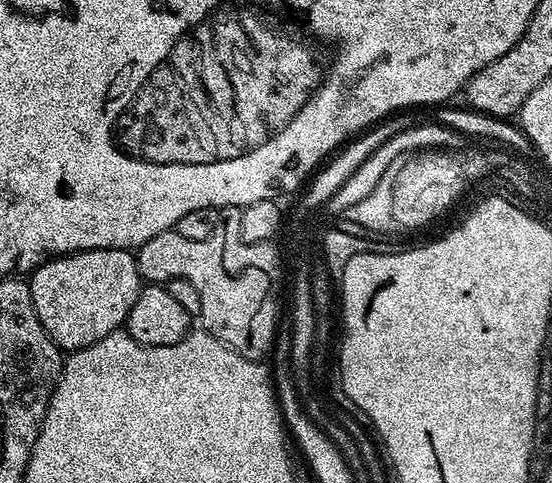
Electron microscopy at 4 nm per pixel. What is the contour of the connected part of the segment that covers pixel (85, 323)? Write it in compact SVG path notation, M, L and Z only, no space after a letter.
M100 248L52 257L33 269L27 283L39 322L66 353L78 352L118 331L143 287L136 255L124 248Z

